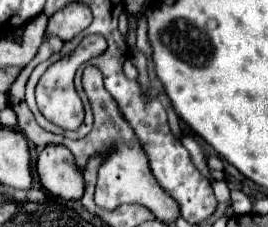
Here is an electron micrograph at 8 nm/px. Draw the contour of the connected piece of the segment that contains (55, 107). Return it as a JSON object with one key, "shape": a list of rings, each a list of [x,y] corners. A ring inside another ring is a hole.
{"shape":[[[101,34],[85,36],[85,40],[79,44],[79,48],[71,56],[59,60],[53,66],[47,68],[47,72],[41,76],[41,80],[37,84],[37,92],[35,92],[37,94],[37,106],[39,106],[41,114],[47,120],[51,120],[53,124],[61,126],[63,130],[77,130],[81,126],[81,122],[85,118],[85,110],[83,110],[83,102],[81,102],[81,98],[79,98],[79,94],[77,94],[77,90],[73,86],[73,76],[75,76],[75,70],[85,60],[91,60],[91,58],[103,54],[105,50],[107,50],[107,42],[103,40]]]}

